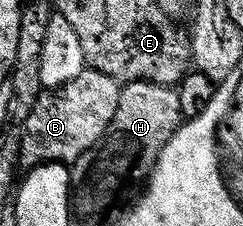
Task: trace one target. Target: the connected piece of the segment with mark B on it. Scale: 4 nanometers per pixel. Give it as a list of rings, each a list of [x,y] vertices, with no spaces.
[[[85,66],[78,78],[70,78],[70,82],[62,86],[41,91],[20,136],[19,163],[35,166],[77,160],[87,148],[98,142],[98,138],[102,138],[106,126],[110,126],[110,118],[114,118],[114,110],[118,110],[121,87],[121,81],[110,78],[110,74]]]

